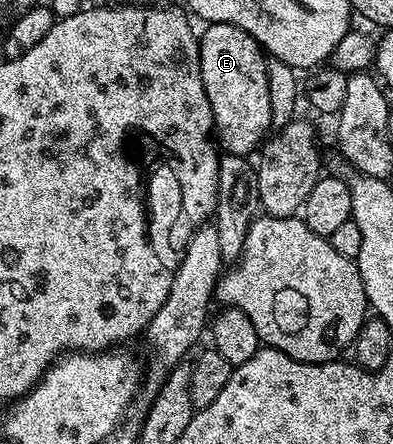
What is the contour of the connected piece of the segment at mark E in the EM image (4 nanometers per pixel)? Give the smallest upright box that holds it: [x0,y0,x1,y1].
[199,23,273,155]

